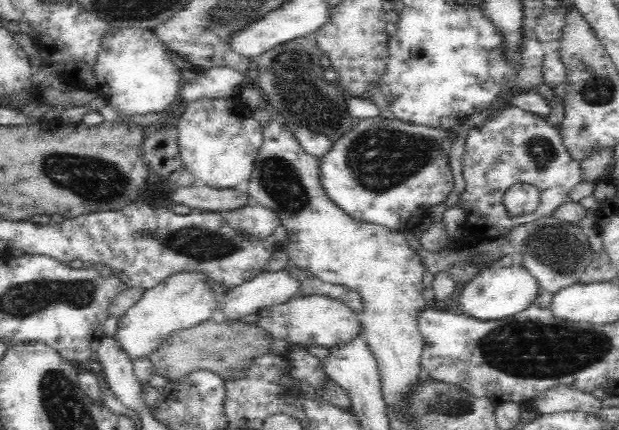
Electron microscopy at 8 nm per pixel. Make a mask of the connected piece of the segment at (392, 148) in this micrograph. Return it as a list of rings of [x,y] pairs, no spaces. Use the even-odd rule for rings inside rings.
[[[383,117],[357,123],[355,129],[341,141],[335,141],[333,149],[321,159],[321,184],[325,193],[353,219],[380,225],[390,233],[401,232],[415,215],[421,215],[429,207],[445,201],[453,189],[453,176],[447,167],[447,155],[452,143],[446,132],[447,129],[409,125],[399,119],[389,121]]]

